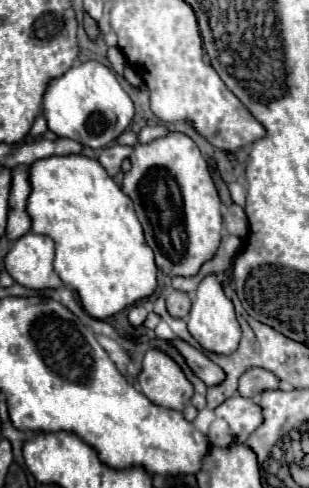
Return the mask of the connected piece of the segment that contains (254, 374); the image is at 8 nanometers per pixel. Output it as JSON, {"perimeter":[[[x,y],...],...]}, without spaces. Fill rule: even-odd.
{"perimeter":[[[251,367],[239,377],[239,393],[243,397],[257,397],[263,389],[277,389],[277,377],[261,367]]]}

